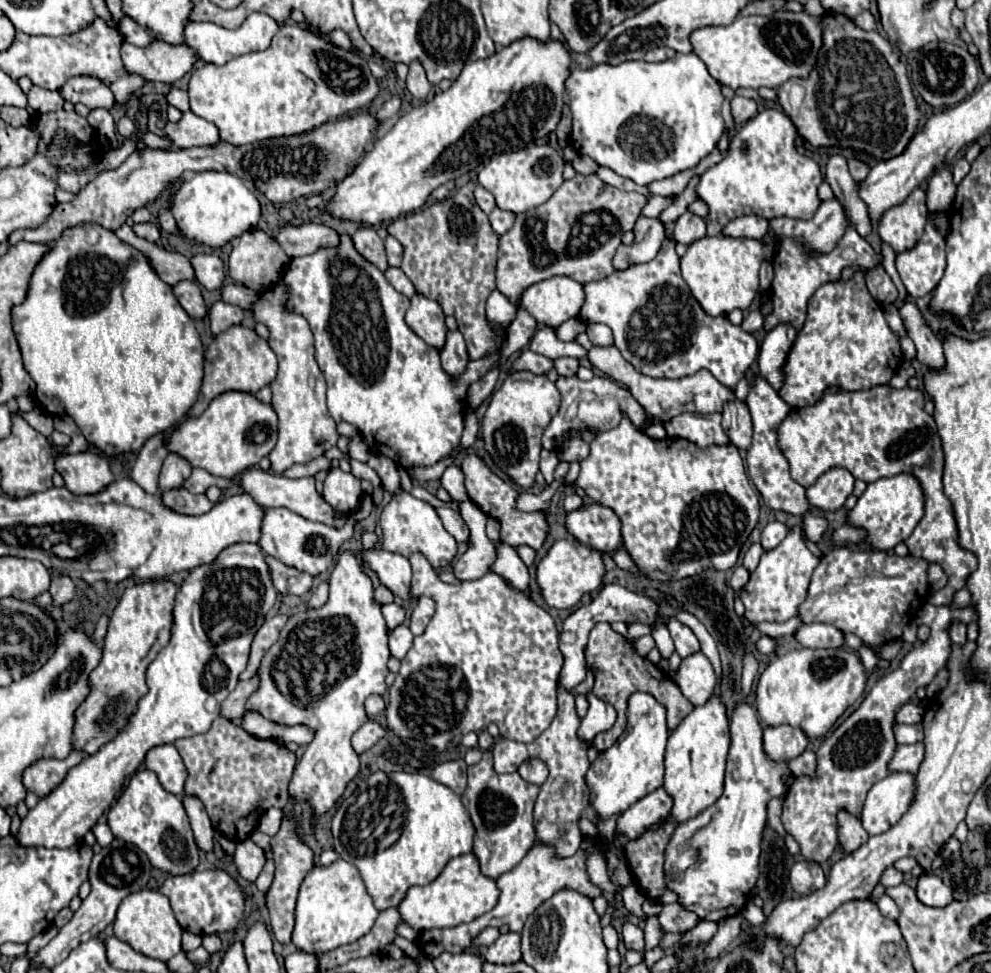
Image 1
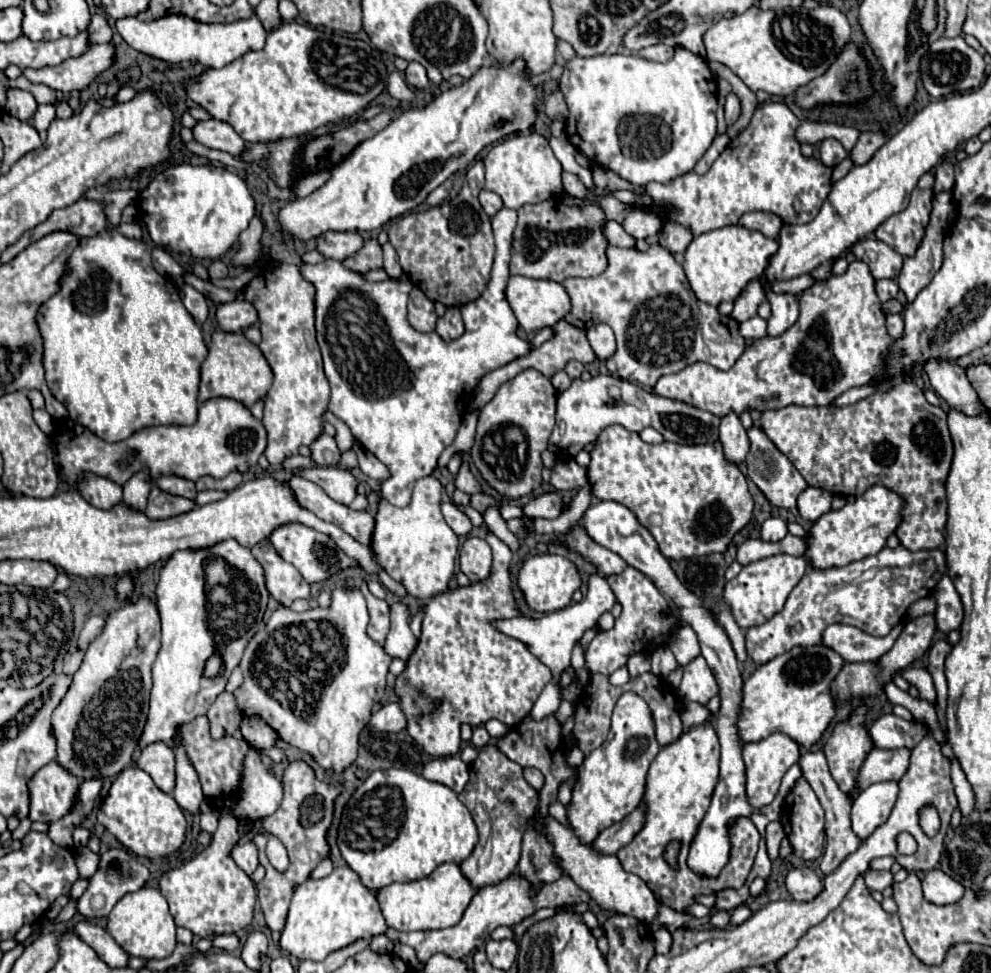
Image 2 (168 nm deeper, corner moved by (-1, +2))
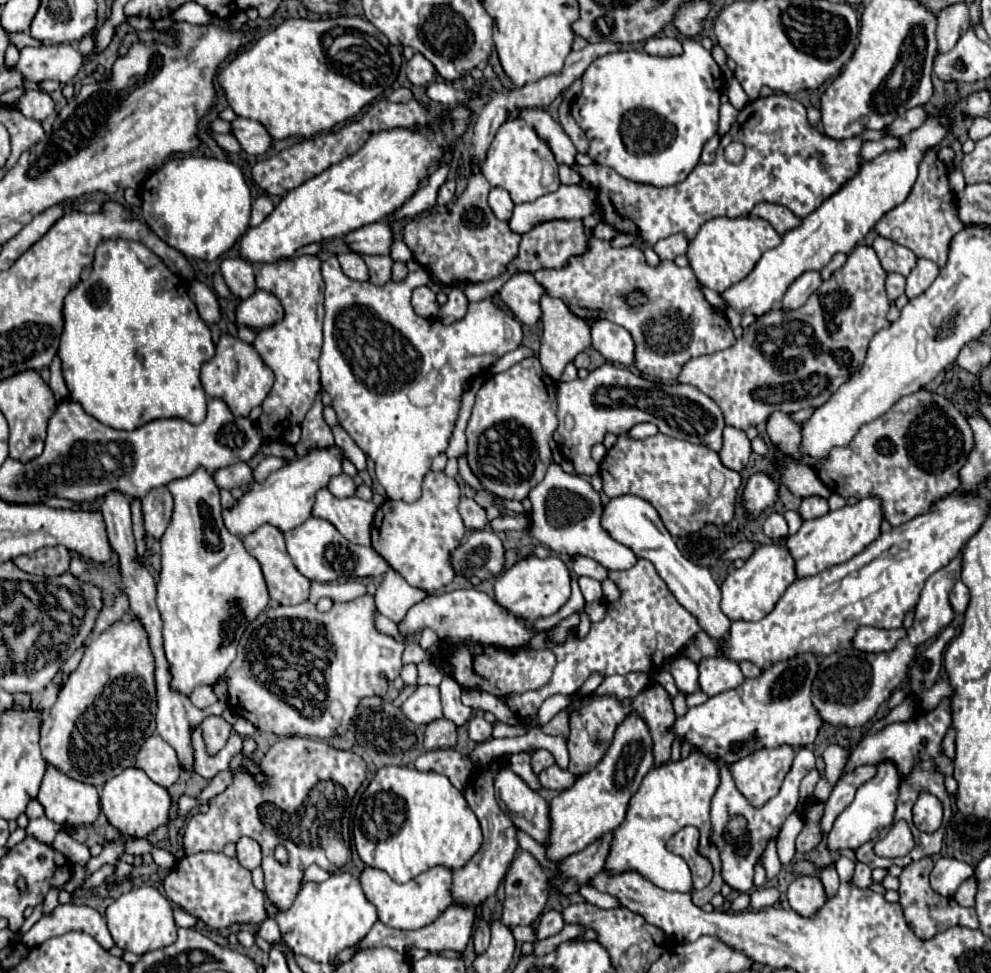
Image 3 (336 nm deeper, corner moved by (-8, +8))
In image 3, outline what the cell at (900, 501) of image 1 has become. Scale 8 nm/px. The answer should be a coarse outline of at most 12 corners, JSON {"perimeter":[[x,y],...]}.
{"perimeter":[[867,496],[787,536],[797,578],[861,554],[881,534]]}

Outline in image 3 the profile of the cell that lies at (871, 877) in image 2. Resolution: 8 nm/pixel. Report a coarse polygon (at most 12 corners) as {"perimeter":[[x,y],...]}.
{"perimeter":[[857,862],[853,882],[859,888],[869,888],[873,884],[871,868]]}

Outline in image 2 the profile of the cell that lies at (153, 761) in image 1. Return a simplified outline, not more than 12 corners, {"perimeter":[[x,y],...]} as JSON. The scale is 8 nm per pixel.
{"perimeter":[[164,742],[144,746],[136,758],[154,784],[170,794],[175,757]]}

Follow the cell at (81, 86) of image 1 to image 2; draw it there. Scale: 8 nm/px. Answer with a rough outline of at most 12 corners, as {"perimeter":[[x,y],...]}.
{"perimeter":[[112,44],[22,74],[64,94],[84,90],[114,60]]}

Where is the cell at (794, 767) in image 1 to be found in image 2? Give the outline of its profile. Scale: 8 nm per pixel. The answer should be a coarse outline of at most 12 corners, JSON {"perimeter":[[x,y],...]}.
{"perimeter":[[824,752],[798,760],[826,812],[820,870],[832,874],[860,846],[848,796],[830,776]]}

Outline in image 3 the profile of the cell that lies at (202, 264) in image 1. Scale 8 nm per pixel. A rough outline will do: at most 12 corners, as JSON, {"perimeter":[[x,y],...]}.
{"perimeter":[[225,258],[221,274],[237,298],[255,292],[253,266]]}

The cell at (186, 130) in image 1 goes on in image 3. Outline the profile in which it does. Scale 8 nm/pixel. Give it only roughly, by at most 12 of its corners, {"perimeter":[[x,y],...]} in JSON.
{"perimeter":[[235,118],[231,132],[247,154],[265,154],[271,136],[247,118]]}

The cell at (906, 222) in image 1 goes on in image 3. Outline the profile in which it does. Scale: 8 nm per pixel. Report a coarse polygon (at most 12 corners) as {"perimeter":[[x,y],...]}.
{"perimeter":[[925,154],[903,204],[875,224],[883,238],[945,266],[963,224],[947,166]]}

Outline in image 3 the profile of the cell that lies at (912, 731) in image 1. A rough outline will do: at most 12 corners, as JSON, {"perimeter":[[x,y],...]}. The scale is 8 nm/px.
{"perimeter":[[949,700],[907,722],[863,736],[845,770],[891,760],[901,778],[933,758],[945,776],[941,750],[951,726]]}

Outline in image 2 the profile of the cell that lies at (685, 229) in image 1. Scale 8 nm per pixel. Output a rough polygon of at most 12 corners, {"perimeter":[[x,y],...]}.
{"perimeter":[[668,222],[658,244],[672,254],[692,242],[690,230]]}

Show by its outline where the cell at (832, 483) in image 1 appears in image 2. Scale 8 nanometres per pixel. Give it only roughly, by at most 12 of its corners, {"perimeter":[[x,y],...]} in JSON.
{"perimeter":[[806,488],[798,496],[798,512],[814,522],[830,512],[832,494]]}

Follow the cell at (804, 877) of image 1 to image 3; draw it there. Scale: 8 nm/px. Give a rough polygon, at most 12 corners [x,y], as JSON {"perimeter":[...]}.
{"perimeter":[[797,876],[791,908],[813,916],[827,900],[819,876]]}

